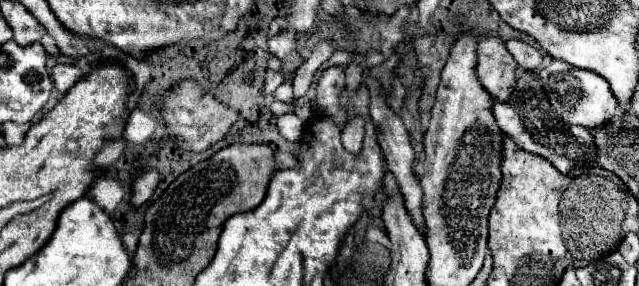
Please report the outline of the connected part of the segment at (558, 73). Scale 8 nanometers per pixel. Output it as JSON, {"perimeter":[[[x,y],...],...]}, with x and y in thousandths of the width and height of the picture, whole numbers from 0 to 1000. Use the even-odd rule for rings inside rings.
{"perimeter":[[[864,210],[854,238],[845,245],[845,280],[851,287],[864,378],[870,385],[870,399],[876,399],[876,413],[883,413],[883,427],[895,427],[898,441],[939,448],[967,413],[967,385],[964,385],[967,357],[958,329],[958,308],[933,252],[898,238],[879,210]]]}

